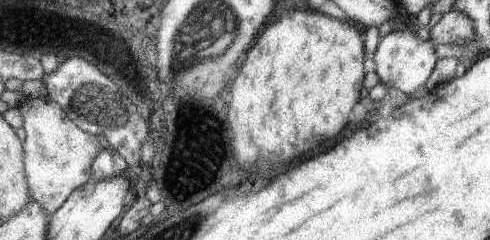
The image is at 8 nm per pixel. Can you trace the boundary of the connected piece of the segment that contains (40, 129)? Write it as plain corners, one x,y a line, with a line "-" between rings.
42,97
23,98
24,101
17,108
23,117
21,130
24,133
29,193
43,210
52,215
74,191
89,183
93,175
93,161
105,148
100,144
98,136
86,133
73,122
58,102

